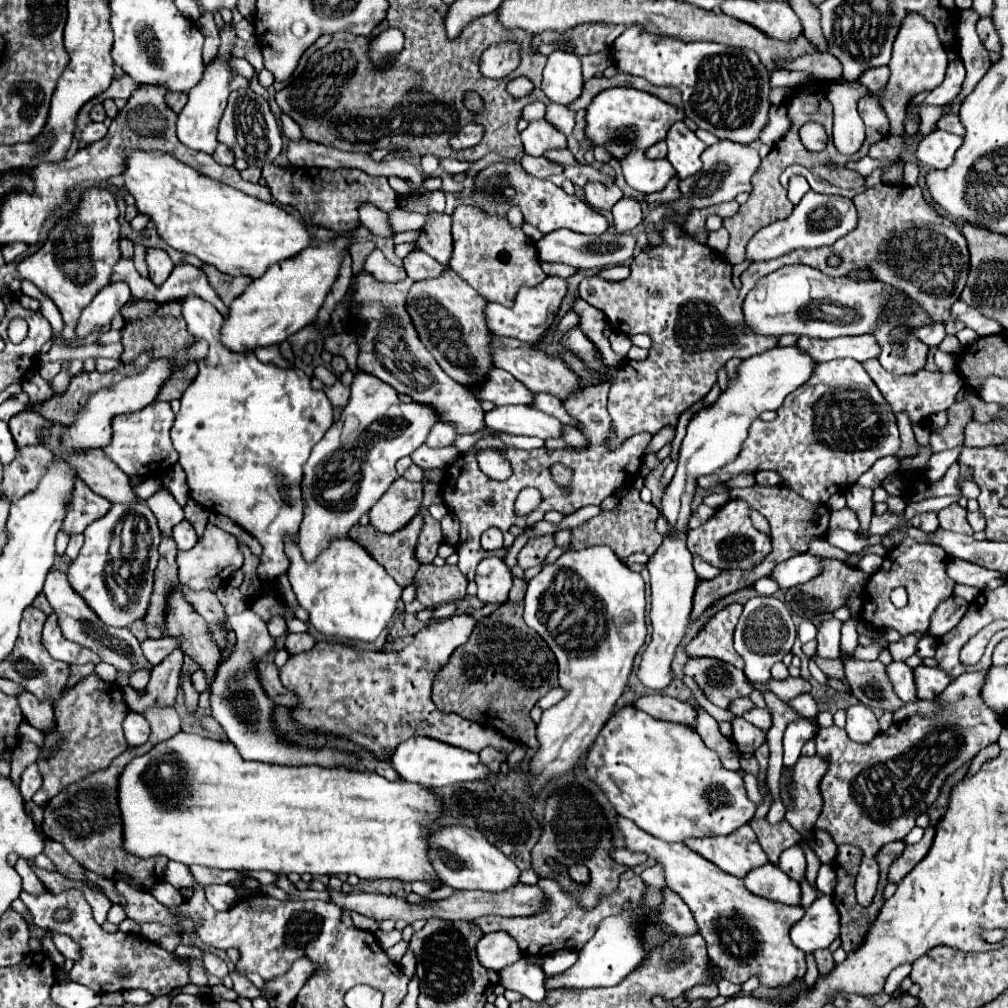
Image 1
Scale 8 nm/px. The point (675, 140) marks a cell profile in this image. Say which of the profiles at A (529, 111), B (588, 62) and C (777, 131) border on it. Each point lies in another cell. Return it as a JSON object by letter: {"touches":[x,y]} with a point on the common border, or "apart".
{"A":"apart","B":"apart","C":"apart"}

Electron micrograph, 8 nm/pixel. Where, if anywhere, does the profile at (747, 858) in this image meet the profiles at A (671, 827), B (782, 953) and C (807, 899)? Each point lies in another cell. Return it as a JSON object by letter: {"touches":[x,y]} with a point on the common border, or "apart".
{"A":{"touches":[716,835]},"B":{"touches":[711,861]},"C":"apart"}

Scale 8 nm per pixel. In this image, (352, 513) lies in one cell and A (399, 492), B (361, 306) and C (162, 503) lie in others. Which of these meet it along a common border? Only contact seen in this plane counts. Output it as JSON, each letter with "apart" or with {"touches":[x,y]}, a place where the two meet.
{"A":{"touches":[382,495]},"B":{"touches":[379,379]},"C":"apart"}

